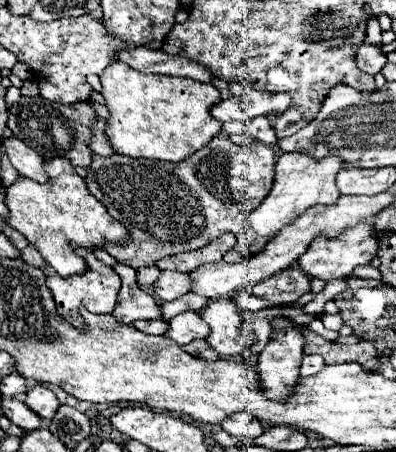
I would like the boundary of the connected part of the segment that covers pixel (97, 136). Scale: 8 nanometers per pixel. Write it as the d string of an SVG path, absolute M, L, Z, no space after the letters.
M97 120L95 126L93 126L91 150L93 150L95 154L99 154L99 156L113 156L113 154L115 154L115 150L111 148L109 138L107 138L107 134L105 134L105 126L101 124L101 120Z

